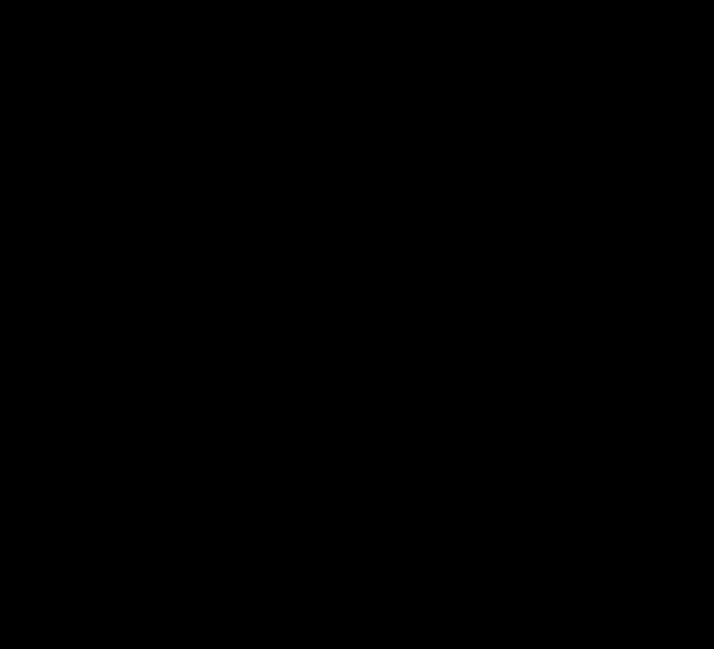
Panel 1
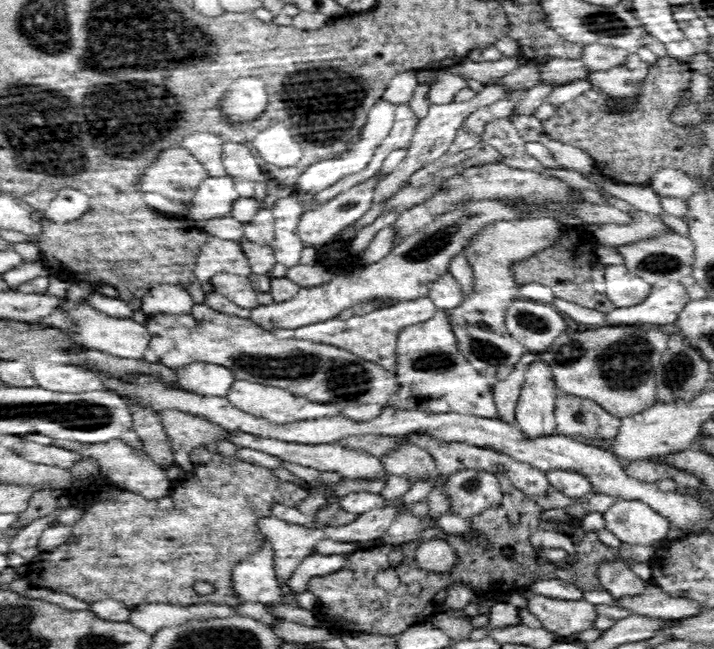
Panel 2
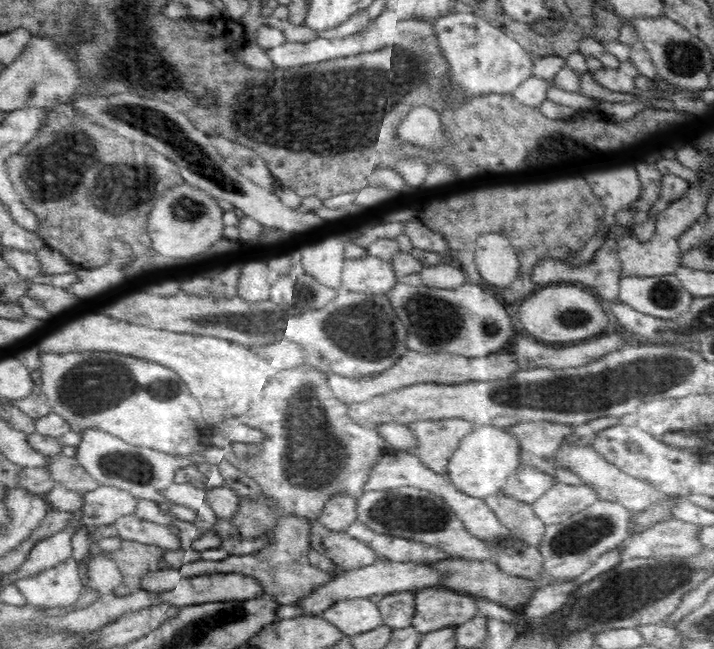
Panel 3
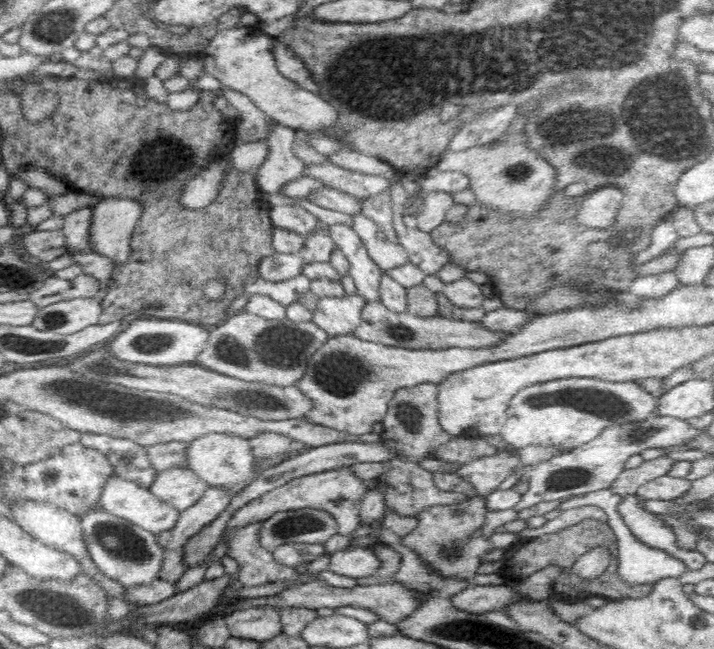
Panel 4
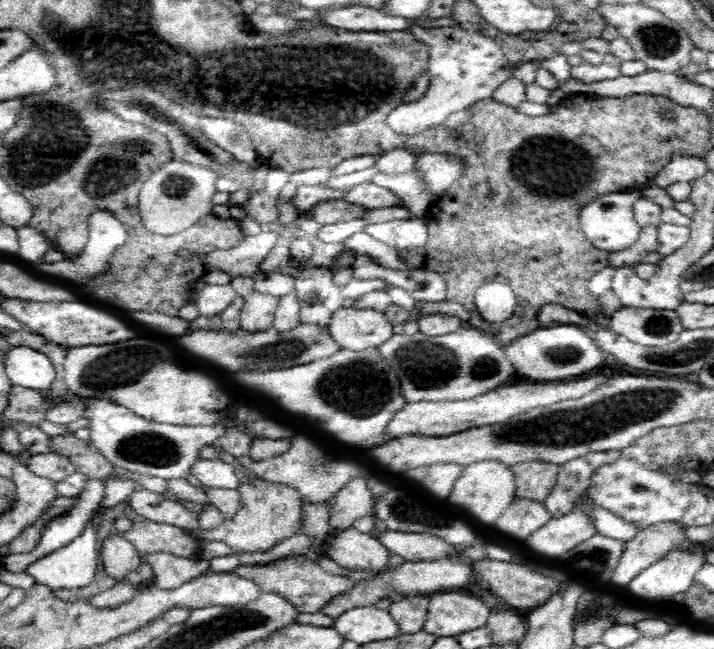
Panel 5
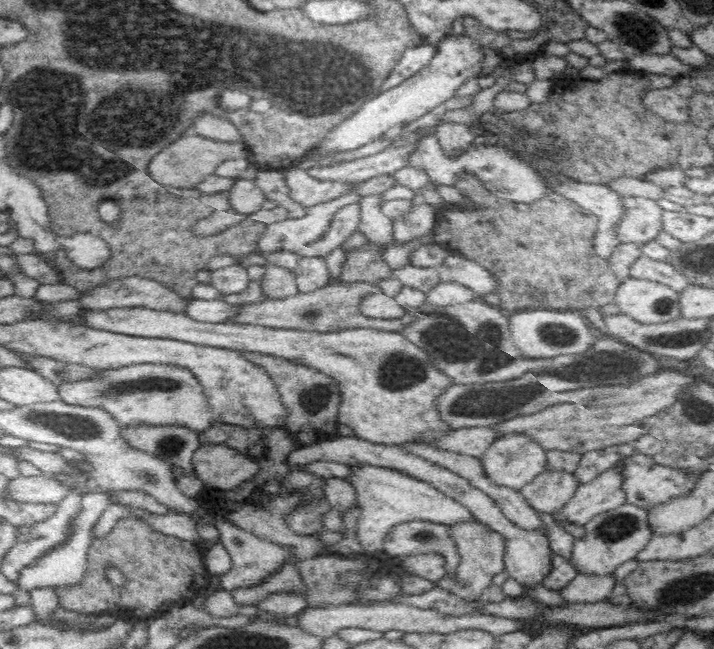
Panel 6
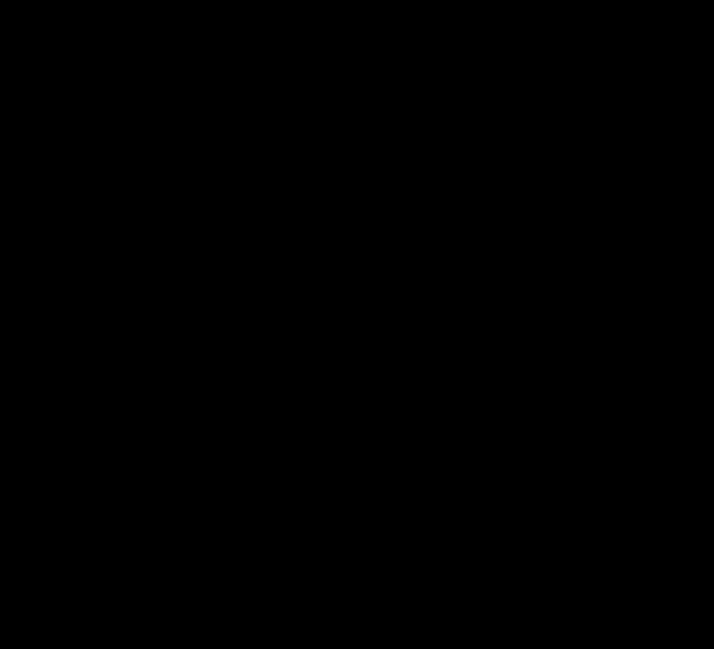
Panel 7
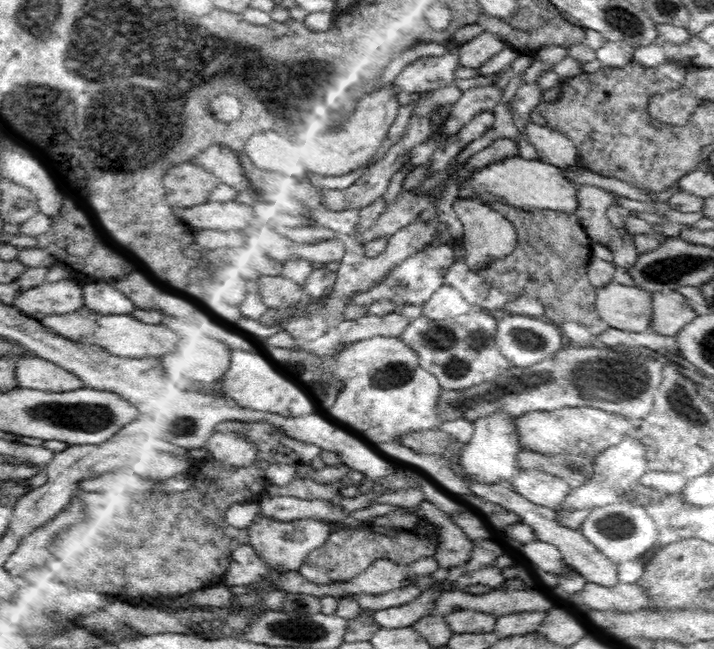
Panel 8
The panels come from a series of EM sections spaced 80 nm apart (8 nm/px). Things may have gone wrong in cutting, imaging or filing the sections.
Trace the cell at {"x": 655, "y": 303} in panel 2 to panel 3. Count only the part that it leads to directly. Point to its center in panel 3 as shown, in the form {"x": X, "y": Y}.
{"x": 698, "y": 283}

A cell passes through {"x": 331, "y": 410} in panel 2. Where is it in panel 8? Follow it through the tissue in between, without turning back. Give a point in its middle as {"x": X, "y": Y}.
{"x": 254, "y": 382}

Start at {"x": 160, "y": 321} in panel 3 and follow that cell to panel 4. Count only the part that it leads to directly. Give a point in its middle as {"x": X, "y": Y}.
{"x": 379, "y": 324}

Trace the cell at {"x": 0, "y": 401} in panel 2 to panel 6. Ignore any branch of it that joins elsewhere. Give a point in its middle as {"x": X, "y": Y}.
{"x": 94, "y": 432}

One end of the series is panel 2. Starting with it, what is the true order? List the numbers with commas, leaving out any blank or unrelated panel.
2, 8, 6, 4, 5, 3

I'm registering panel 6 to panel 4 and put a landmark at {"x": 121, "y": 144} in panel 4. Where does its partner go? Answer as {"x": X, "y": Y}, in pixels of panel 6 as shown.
{"x": 589, "y": 139}

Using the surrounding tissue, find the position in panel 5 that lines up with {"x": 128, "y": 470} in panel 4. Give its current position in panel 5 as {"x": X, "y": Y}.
{"x": 577, "y": 491}

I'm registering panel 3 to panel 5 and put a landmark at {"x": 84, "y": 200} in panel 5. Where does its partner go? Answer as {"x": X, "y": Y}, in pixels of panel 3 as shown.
{"x": 98, "y": 219}

